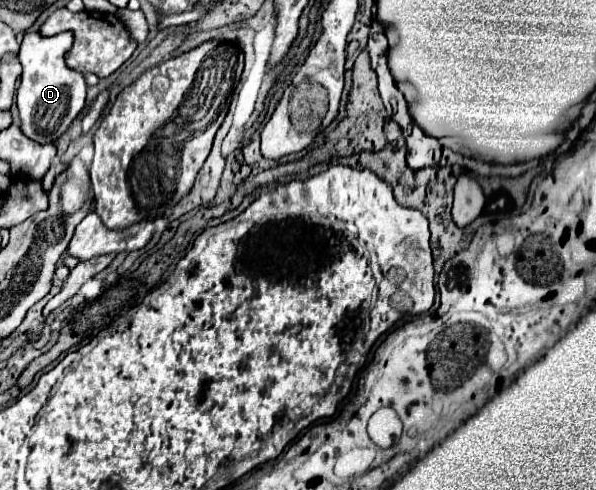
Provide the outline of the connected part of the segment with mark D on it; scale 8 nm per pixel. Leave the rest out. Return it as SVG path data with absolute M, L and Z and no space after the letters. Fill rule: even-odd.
M27 33L21 43L19 61L23 65L21 83L17 89L17 107L21 117L21 133L35 143L55 143L81 113L85 105L85 79L81 73L65 65L65 53L73 45L71 33L59 33L55 37L41 37L39 33Z

